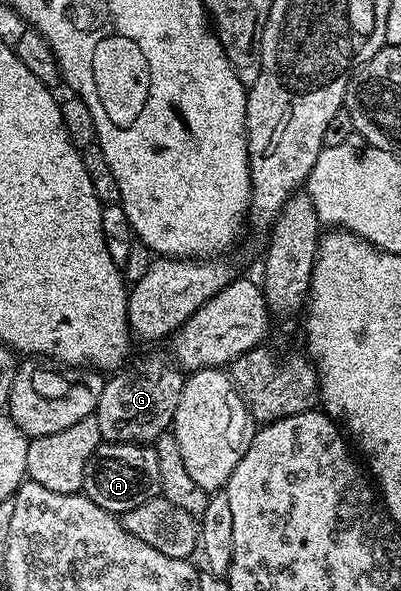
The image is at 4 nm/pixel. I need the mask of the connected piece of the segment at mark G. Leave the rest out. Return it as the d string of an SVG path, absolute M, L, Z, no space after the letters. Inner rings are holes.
M167 352L154 353L132 365L107 379L104 391L100 391L96 416L103 442L153 443L173 426L180 391L183 390L185 381L179 366Z

